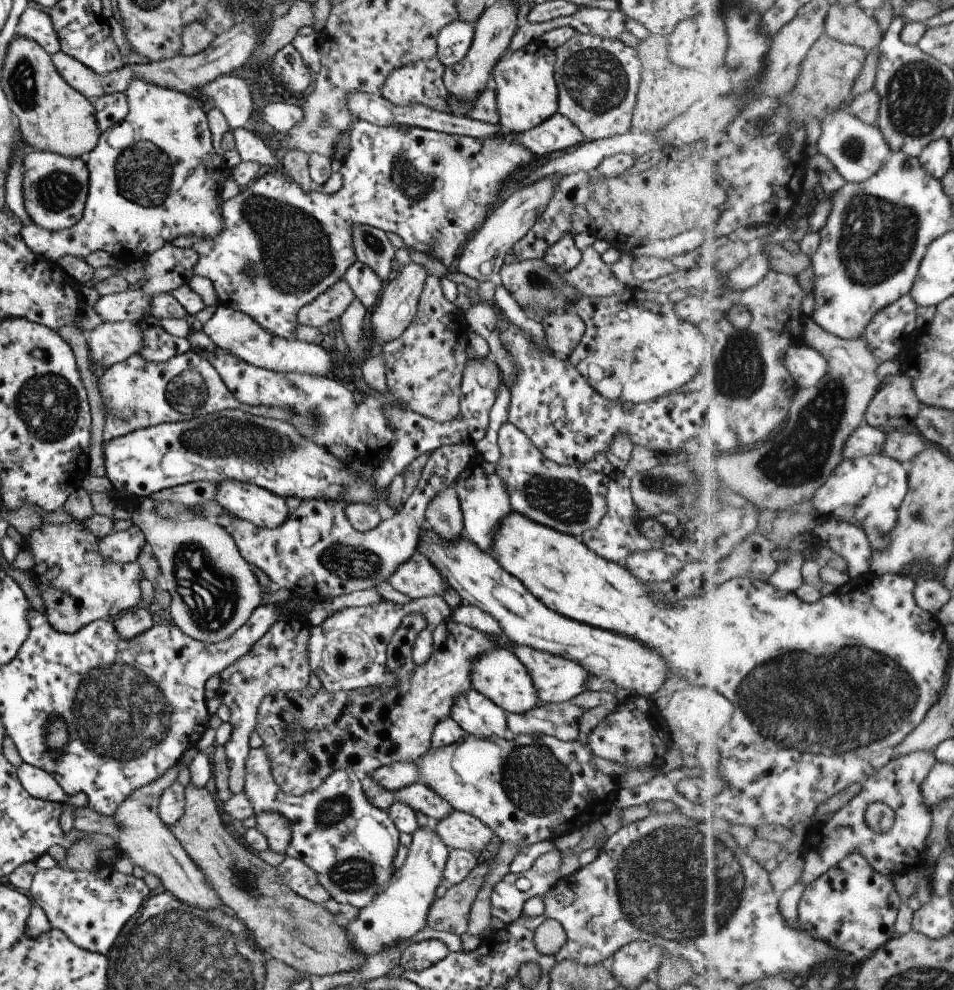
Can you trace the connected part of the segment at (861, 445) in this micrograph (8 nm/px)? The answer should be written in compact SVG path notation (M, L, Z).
M864 422L853 431L844 446L844 458L854 459L884 452L884 446L888 439L887 430L871 426Z

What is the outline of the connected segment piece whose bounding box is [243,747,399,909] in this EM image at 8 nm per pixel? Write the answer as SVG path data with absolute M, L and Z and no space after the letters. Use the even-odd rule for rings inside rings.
M259 747L250 749L245 757L243 792L255 815L277 813L288 820L291 836L285 856L300 860L310 868L315 873L317 882L335 902L360 909L367 906L386 887L395 870L393 861L399 846L398 830L389 820L386 811L369 804L360 787L360 776L354 772L335 769L312 791L297 796L288 795L275 784L266 752Z

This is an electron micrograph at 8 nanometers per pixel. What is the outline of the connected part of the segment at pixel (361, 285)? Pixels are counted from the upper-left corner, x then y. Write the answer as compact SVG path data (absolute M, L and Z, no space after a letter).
M353 261L353 264L345 269L342 279L351 288L354 298L358 298L365 308L378 302L384 282L381 282L373 270L367 268L362 262Z

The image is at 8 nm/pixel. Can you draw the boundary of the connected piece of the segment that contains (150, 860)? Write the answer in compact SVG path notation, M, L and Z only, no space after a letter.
M178 764L169 767L157 780L139 787L125 797L112 814L118 824L115 847L120 856L126 856L134 865L141 866L147 873L159 878L160 884L185 904L203 910L219 909L221 904L216 892L205 882L196 864L187 856L180 842L172 835L158 815L158 800L161 793L176 781Z

